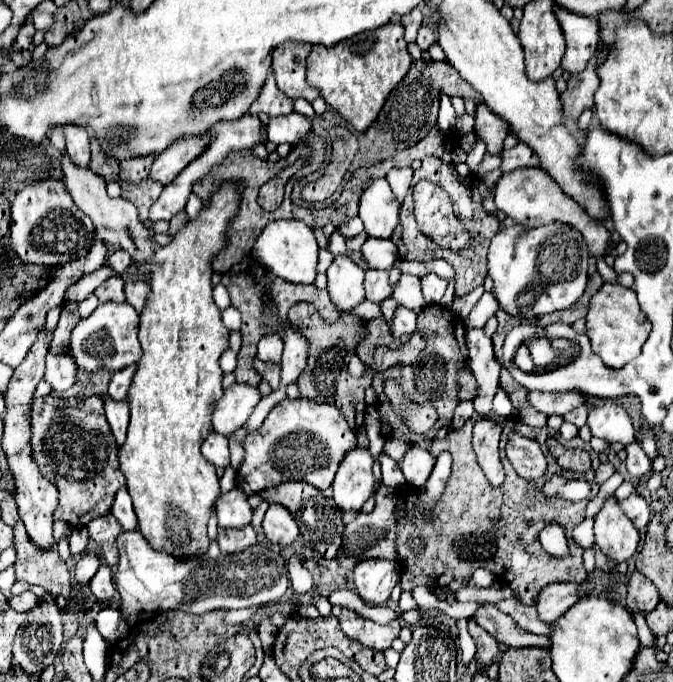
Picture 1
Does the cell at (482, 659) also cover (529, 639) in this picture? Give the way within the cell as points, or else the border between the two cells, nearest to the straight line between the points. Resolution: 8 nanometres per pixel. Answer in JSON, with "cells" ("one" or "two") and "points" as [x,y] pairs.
{"cells":"two","points":[[472,619],[475,619],[477,624],[480,624],[489,634],[500,640],[505,647]]}

